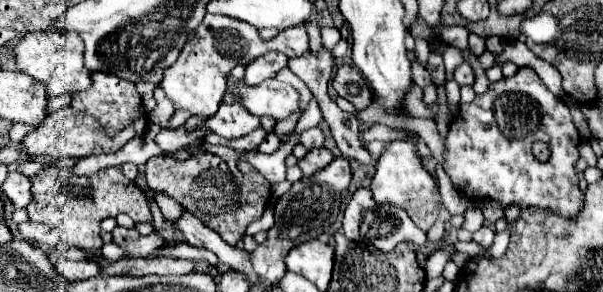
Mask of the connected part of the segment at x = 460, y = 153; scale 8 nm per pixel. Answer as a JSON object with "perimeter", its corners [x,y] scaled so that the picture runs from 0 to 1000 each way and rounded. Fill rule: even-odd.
{"perimeter":[[[862,229],[846,271],[813,284],[809,318],[793,325],[779,360],[763,360],[763,387],[746,421],[746,455],[736,483],[736,551],[733,572],[750,613],[753,640],[776,682],[816,682],[839,709],[889,709],[912,716],[919,736],[949,743],[968,702],[968,668],[959,647],[955,551],[959,551],[962,462],[949,421],[942,360],[922,332],[879,229]],[[886,483],[902,483],[912,497],[912,545],[896,558],[886,545],[879,503]]]}

